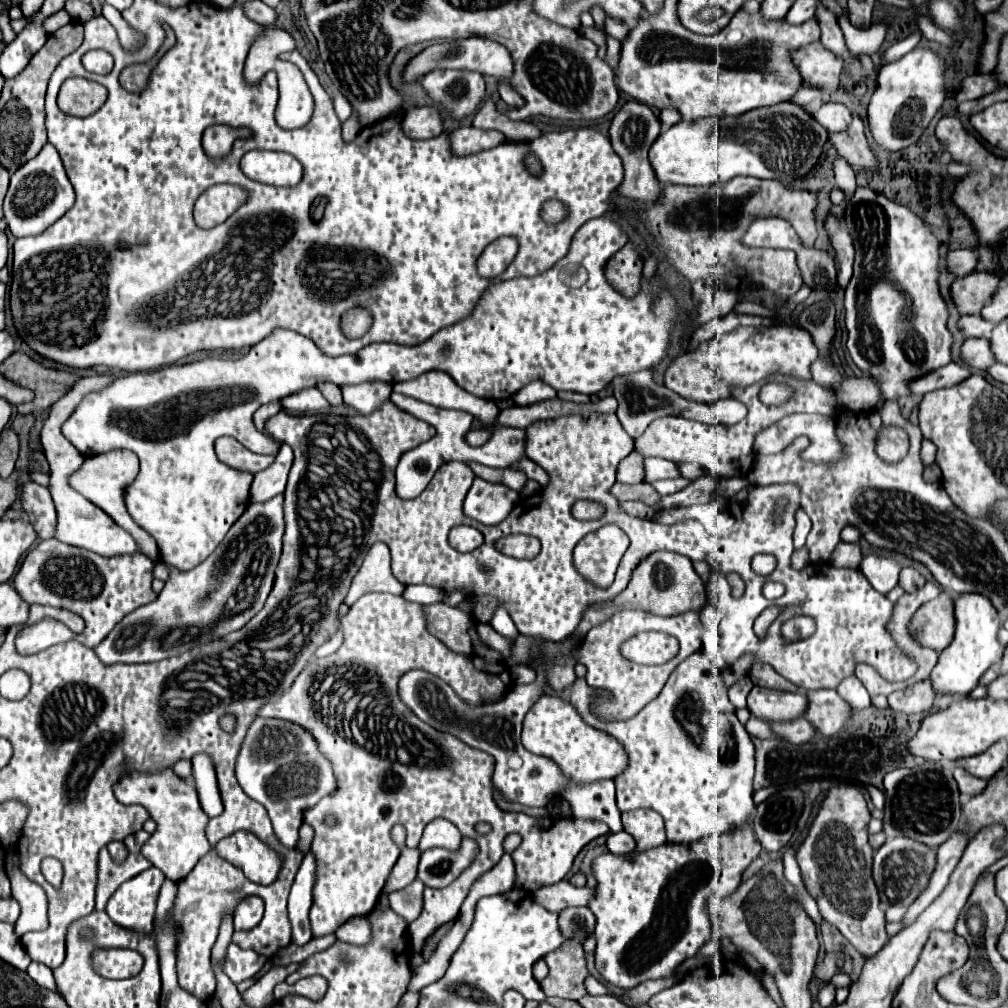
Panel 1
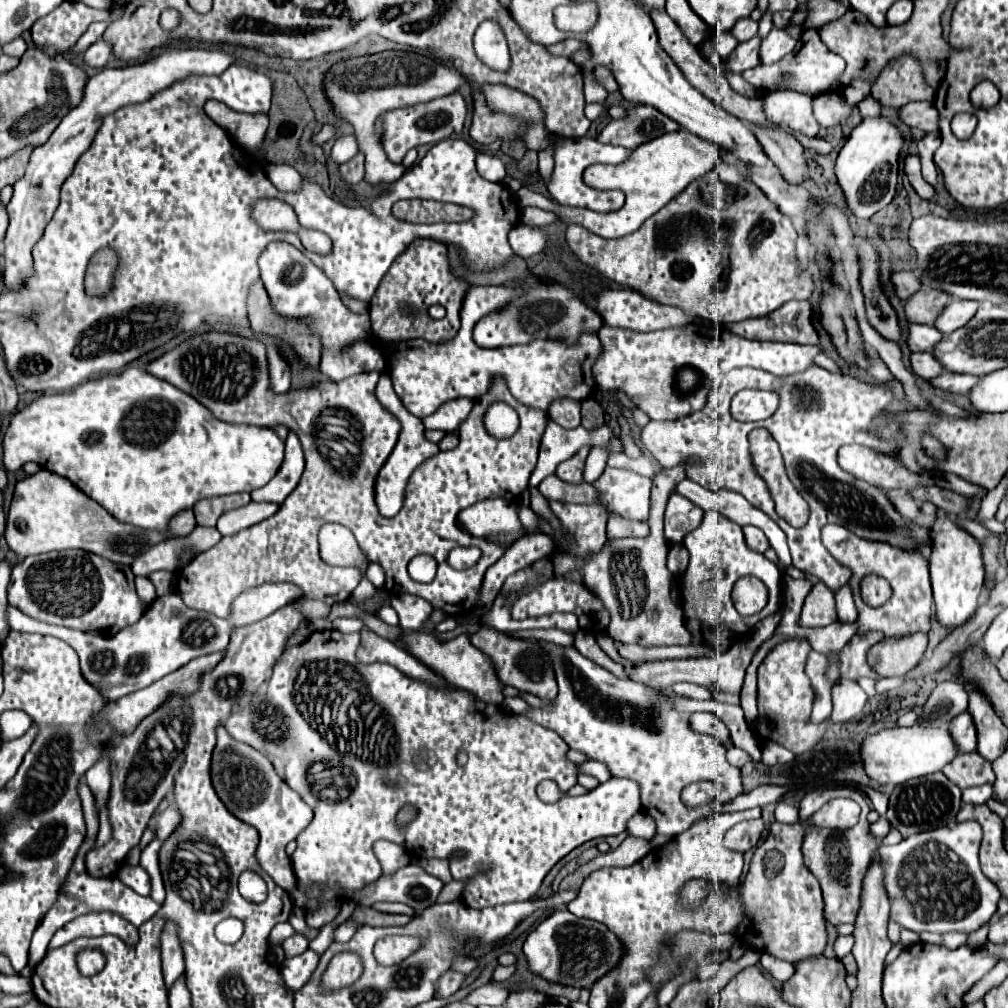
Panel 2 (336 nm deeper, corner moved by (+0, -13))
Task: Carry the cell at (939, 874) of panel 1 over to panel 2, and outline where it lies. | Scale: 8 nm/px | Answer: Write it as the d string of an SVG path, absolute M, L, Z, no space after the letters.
M992 785L968 787L962 791L962 801L966 803L986 803L992 797Z

